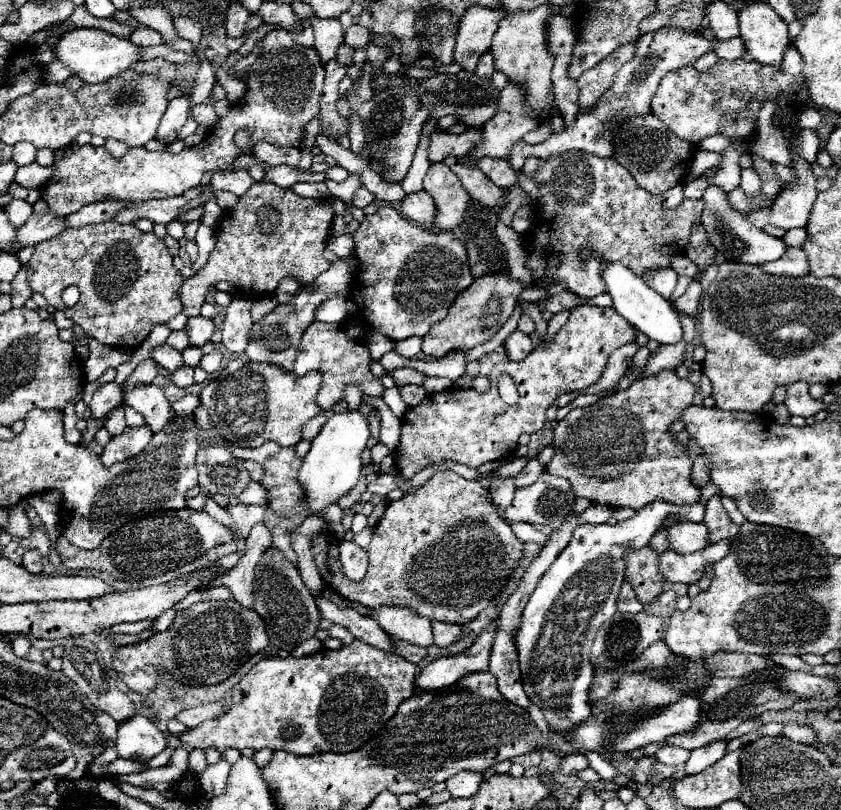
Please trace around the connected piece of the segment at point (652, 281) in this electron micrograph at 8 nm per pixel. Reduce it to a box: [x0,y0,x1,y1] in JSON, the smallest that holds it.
[643,268,677,298]

